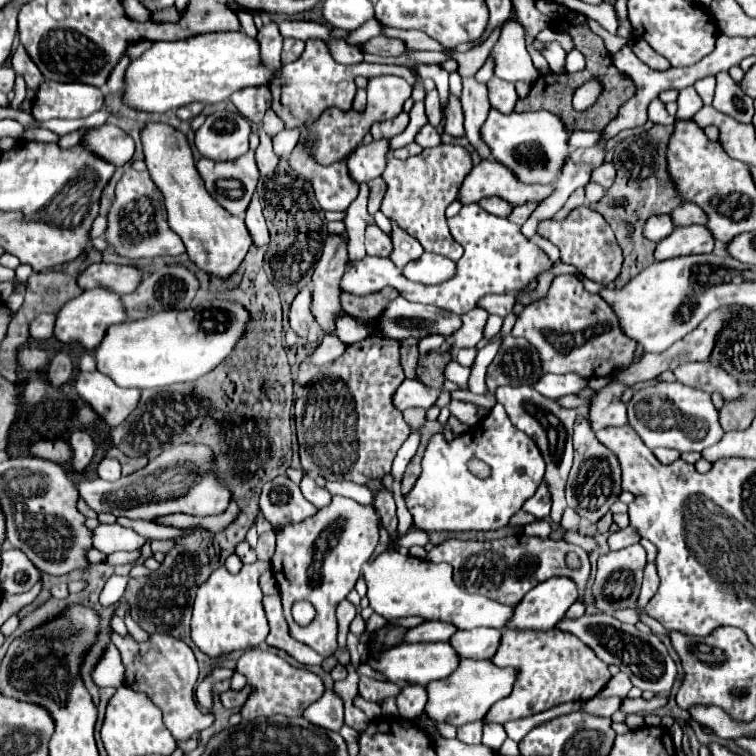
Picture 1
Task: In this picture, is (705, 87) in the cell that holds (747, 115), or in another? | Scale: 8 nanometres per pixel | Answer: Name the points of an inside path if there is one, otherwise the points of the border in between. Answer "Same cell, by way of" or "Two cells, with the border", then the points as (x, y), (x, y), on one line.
Two cells, with the border (712, 106), (716, 87), (715, 76)

